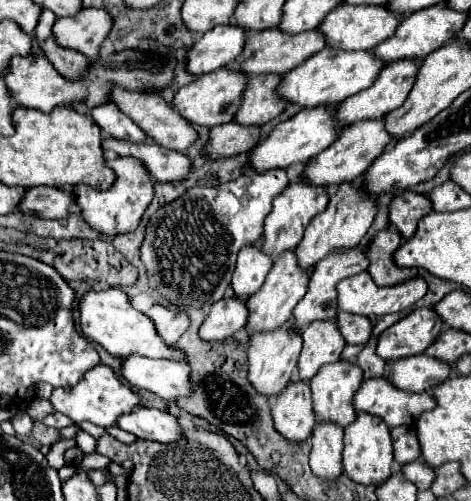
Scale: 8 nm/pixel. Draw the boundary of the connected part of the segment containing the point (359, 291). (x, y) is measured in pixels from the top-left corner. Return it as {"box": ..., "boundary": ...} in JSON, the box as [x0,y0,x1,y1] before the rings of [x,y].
{"box":[338,271,428,317],"boundary":[[[368,271],[360,273],[360,275],[352,275],[344,281],[338,283],[338,307],[342,311],[348,311],[348,313],[356,313],[356,315],[364,315],[364,317],[378,317],[378,315],[386,315],[386,313],[398,313],[398,311],[404,311],[406,307],[414,305],[418,299],[422,299],[428,291],[428,285],[422,277],[414,277],[414,279],[408,279],[400,285],[392,285],[392,287],[378,287],[372,277],[368,275]]]}

